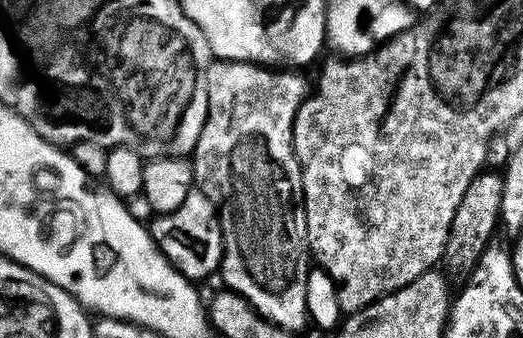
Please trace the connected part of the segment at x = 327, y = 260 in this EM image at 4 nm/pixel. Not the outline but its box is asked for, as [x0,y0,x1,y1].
[294,18,491,314]

